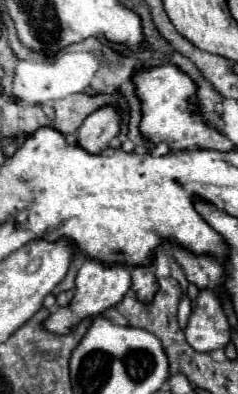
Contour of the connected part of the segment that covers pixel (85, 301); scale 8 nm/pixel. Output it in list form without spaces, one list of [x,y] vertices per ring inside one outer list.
[[[85,260],[77,272],[77,288],[75,288],[73,300],[65,308],[57,308],[55,312],[51,312],[43,320],[43,328],[47,332],[65,336],[71,330],[75,330],[81,320],[85,320],[89,316],[99,316],[105,310],[117,306],[129,288],[131,288],[131,274],[127,268],[105,268],[103,264],[97,264],[95,260]]]

